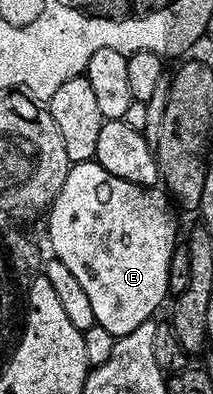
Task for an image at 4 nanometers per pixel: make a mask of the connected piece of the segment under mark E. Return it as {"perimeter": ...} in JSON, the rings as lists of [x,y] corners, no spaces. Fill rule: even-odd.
{"perimeter":[[[86,162],[70,167],[59,194],[48,209],[52,255],[75,274],[79,286],[83,286],[91,301],[94,321],[115,338],[131,334],[135,326],[150,323],[154,319],[153,311],[164,302],[165,296],[170,295],[171,254],[179,244],[172,207],[174,205],[164,191],[115,178],[115,174],[103,170],[101,164]]]}

